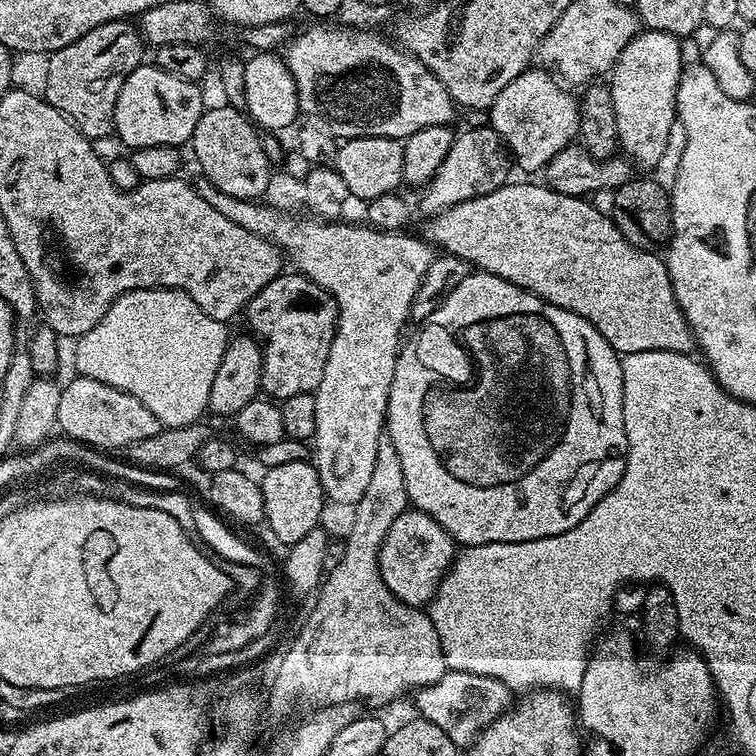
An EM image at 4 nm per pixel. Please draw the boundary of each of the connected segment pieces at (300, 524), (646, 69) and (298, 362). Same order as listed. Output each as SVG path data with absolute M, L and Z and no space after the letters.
M307 459L289 462L286 465L269 468L263 475L265 476L259 477L258 480L262 490L262 502L264 503L263 523L268 524L269 530L284 543L284 546L291 546L294 542L298 542L298 538L306 538L306 534L310 534L310 530L321 527L320 515L324 512L326 497L322 482L316 473L315 463L309 462Z
M645 29L622 50L609 73L608 85L617 119L618 144L637 167L652 170L660 164L670 128L677 121L677 86L684 65L680 44L681 39L669 32Z
M302 274L275 276L246 309L247 331L258 341L262 350L262 376L260 387L265 397L276 402L294 398L294 394L315 393L318 382L322 382L322 370L326 370L326 358L330 358L330 346L336 337L336 300L322 286Z

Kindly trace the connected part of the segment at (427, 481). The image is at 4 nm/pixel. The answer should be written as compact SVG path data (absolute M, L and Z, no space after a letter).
M479 270L473 271L465 280L458 282L458 286L454 286L454 290L450 290L448 295L444 297L438 310L434 310L434 314L430 314L430 318L423 321L417 328L420 329L417 330L416 337L409 344L407 341L401 347L396 359L394 382L390 382L388 419L386 421L386 434L390 438L390 442L394 442L394 450L398 450L398 462L402 462L402 478L406 478L406 494L409 505L415 511L425 512L430 518L434 518L434 522L438 522L438 526L442 526L442 530L446 530L446 534L450 534L453 542L460 546L482 546L494 542L534 542L538 538L550 538L554 534L566 534L566 530L574 530L574 526L578 526L578 522L582 522L582 518L586 518L586 514L590 514L590 510L594 510L594 506L598 506L600 499L606 494L610 494L610 490L614 490L618 486L626 466L626 454L628 453L626 426L624 425L626 415L624 384L626 384L626 378L622 374L621 357L612 349L610 342L606 342L606 338L602 338L602 334L598 334L598 330L594 330L594 326L590 326L590 322L586 322L586 318L582 318L570 310L562 310L502 278Z

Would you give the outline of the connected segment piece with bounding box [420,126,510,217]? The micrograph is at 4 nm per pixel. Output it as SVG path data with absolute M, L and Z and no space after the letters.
M491 126L484 128L468 128L464 133L457 135L450 146L450 154L446 154L446 162L438 166L438 174L430 183L423 185L420 196L420 208L424 211L425 217L437 216L440 212L450 210L458 202L466 202L472 198L478 198L482 194L490 194L494 190L501 188L503 184L509 183L508 164L510 168L510 153L504 147L504 139L499 136Z

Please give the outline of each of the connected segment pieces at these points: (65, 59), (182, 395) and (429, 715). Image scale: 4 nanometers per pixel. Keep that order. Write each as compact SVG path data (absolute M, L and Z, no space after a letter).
M127 19L106 22L78 38L78 42L70 42L70 46L62 46L62 50L49 55L46 88L43 97L50 106L54 106L75 126L86 139L99 142L103 136L112 136L116 119L114 110L118 102L118 94L126 82L126 78L135 68L139 68L145 59L146 41L139 27Z
M139 288L119 296L110 306L110 310L106 310L106 314L100 319L98 326L94 326L94 330L90 330L85 336L79 337L75 341L77 368L75 371L86 378L94 378L98 382L106 382L118 390L134 394L134 398L138 398L138 402L142 402L142 406L146 406L146 410L150 410L150 414L154 414L154 418L158 418L163 427L173 428L174 426L194 424L203 417L200 415L205 415L208 412L208 399L210 398L210 386L214 386L214 373L218 370L228 349L230 332L224 328L227 328L225 321L210 318L210 314L204 313L202 306L198 306L198 302L194 302L194 298L190 298L190 294L186 294L182 290L177 288Z
M449 670L442 678L438 678L438 682L419 689L414 699L416 708L420 711L417 713L423 719L434 722L434 726L439 726L441 730L446 730L446 734L450 734L450 738L458 746L467 746L491 720L498 719L500 713L513 703L514 692L494 678Z

